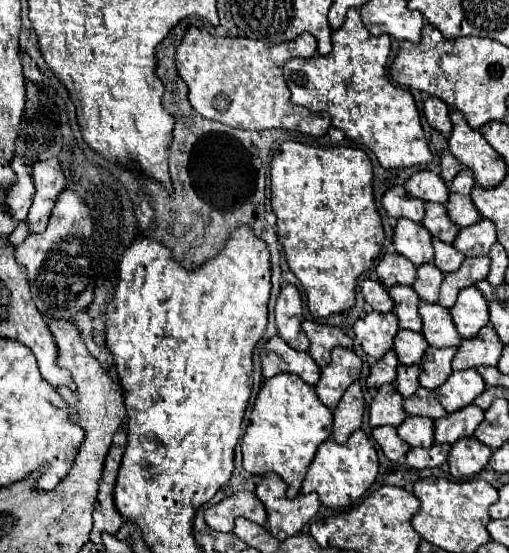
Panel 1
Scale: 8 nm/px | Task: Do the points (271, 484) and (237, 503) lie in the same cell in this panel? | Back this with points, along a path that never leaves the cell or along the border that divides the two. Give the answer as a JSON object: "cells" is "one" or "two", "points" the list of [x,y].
{"cells":"two","points":[[255,492],[256,496],[260,499],[260,502],[262,502],[267,512],[266,526]]}

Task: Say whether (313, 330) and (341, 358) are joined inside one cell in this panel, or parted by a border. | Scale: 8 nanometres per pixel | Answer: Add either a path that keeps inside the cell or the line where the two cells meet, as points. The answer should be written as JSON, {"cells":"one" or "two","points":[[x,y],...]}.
{"cells":"two","points":[[321,369],[325,368],[329,364],[329,361],[331,360],[331,353],[332,350],[334,350],[334,348],[342,347],[347,349],[353,349]]}

